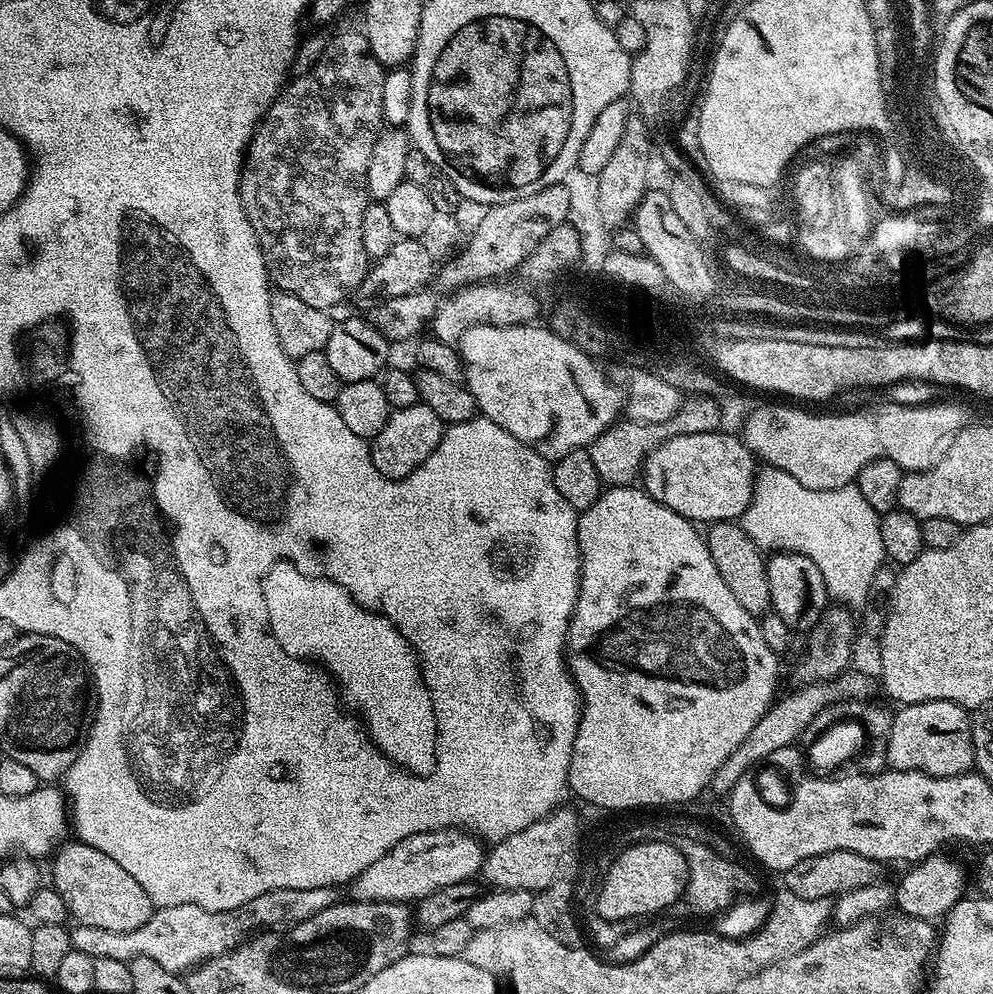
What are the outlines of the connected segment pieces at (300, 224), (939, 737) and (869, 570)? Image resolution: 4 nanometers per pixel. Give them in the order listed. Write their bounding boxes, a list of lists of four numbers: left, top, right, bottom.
[[240,31,385,310],[888,700,976,776],[742,467,886,610]]

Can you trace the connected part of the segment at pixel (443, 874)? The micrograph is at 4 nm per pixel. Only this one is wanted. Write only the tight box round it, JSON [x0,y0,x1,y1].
[350,828,485,904]

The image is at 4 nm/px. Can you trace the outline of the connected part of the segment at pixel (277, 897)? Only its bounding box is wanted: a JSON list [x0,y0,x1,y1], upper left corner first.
[71,886,338,974]

